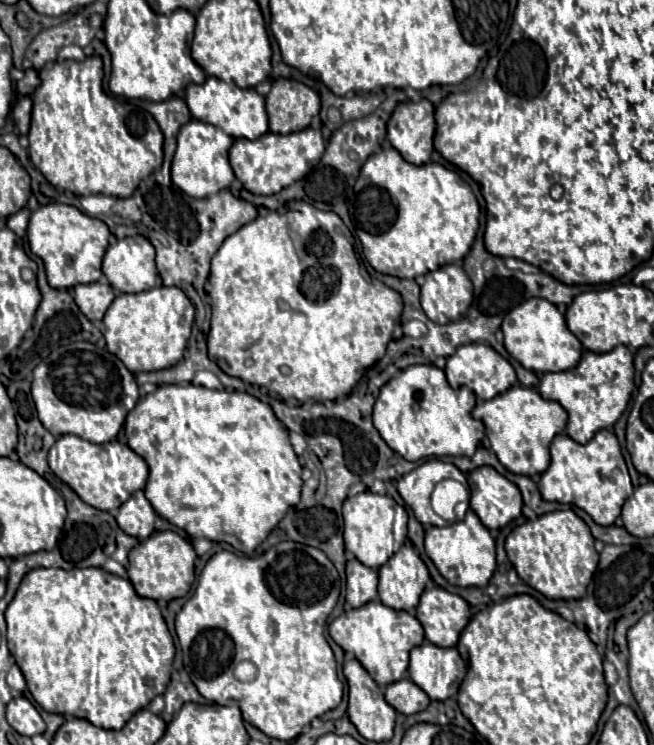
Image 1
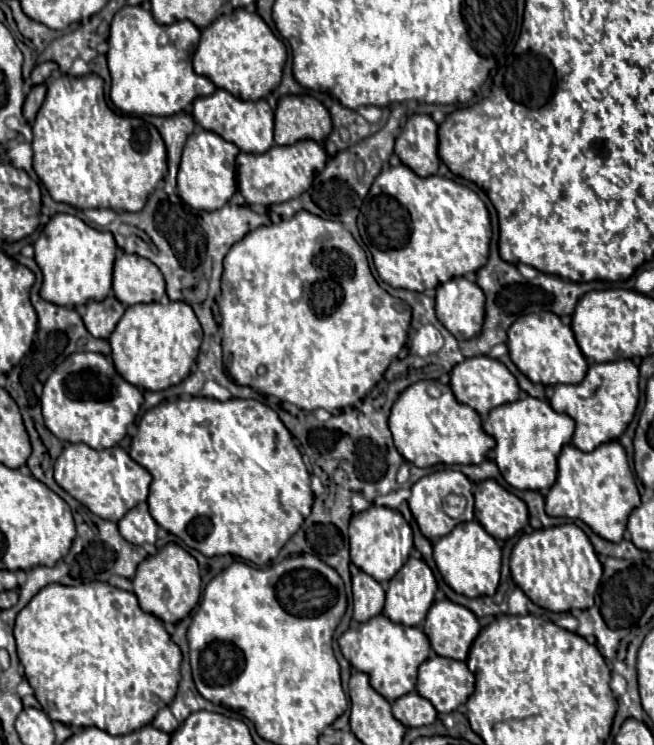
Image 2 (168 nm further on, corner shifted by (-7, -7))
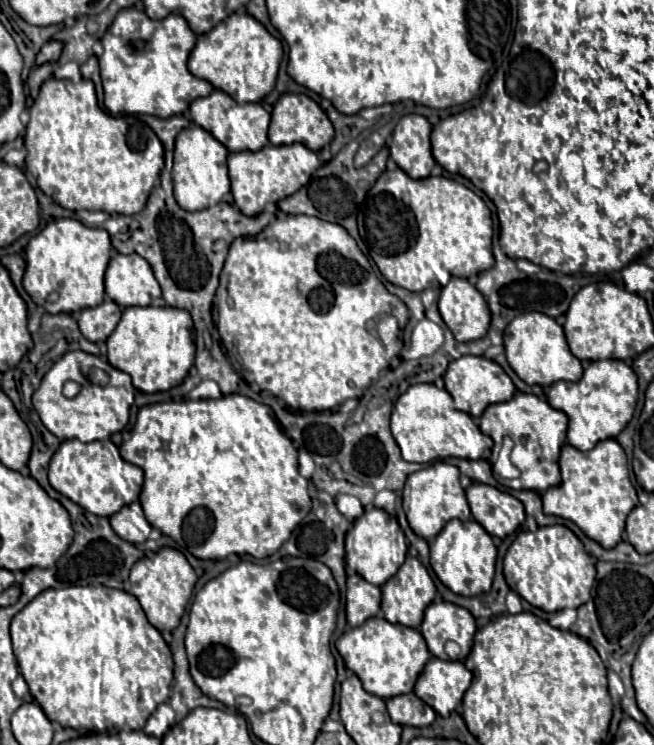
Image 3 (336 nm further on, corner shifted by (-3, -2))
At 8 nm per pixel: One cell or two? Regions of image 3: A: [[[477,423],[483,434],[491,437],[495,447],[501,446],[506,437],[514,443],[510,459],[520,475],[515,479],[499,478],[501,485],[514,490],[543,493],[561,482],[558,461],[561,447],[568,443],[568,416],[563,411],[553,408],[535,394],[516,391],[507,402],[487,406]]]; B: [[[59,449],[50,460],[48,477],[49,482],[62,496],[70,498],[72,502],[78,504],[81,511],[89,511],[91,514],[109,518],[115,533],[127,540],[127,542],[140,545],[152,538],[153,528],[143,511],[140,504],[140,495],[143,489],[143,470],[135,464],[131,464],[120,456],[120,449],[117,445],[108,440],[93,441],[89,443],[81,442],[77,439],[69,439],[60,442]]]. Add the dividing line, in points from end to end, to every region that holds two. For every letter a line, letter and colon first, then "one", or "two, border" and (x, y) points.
A: one
B: two, border (138, 500), (125, 504), (108, 517)

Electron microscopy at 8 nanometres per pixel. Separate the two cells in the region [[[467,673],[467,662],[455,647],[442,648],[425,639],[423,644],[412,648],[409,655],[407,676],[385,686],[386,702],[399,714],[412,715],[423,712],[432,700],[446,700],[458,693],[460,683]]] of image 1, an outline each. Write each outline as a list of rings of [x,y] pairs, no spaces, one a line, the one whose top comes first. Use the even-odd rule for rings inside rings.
[[[425,639],[410,651],[407,676],[431,701],[456,698],[466,673],[467,662],[455,647],[442,648]]]
[[[408,676],[388,684],[384,691],[386,702],[399,714],[412,715],[423,712],[431,702],[428,694],[409,680]]]

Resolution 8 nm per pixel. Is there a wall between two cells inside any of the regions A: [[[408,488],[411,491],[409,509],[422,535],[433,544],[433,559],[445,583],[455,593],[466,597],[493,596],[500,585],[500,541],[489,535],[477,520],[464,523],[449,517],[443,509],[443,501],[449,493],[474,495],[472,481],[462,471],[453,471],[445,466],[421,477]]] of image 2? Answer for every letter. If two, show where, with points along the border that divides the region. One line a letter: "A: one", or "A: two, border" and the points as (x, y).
A: two, border (458, 521), (449, 532), (432, 542)

